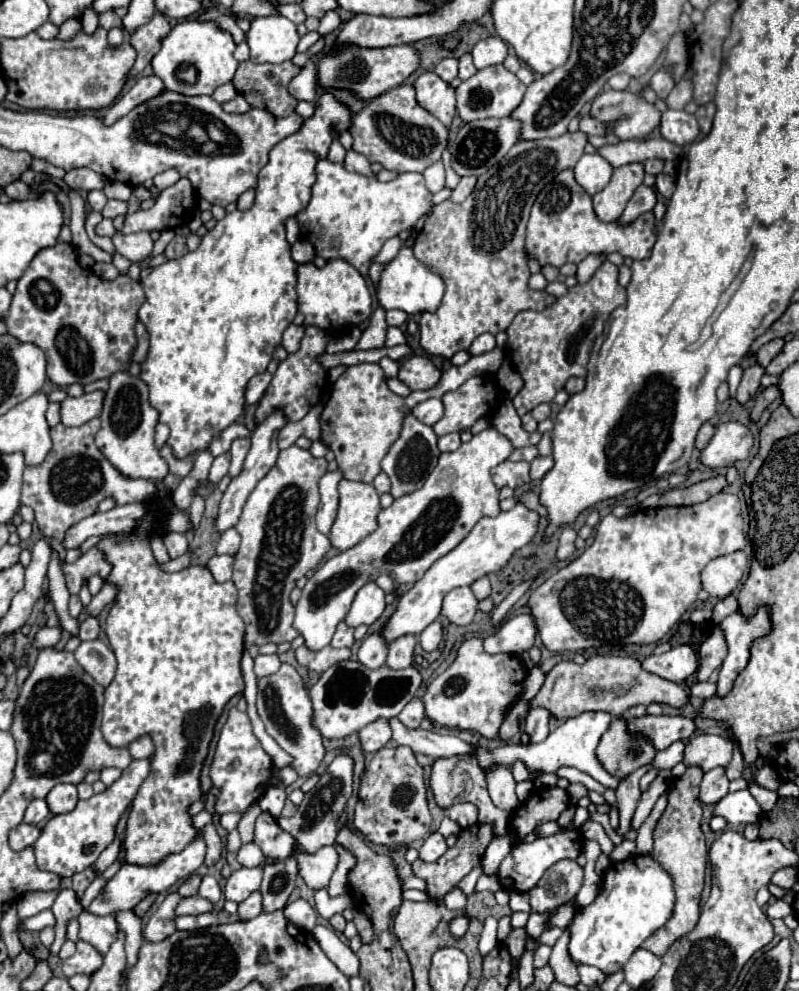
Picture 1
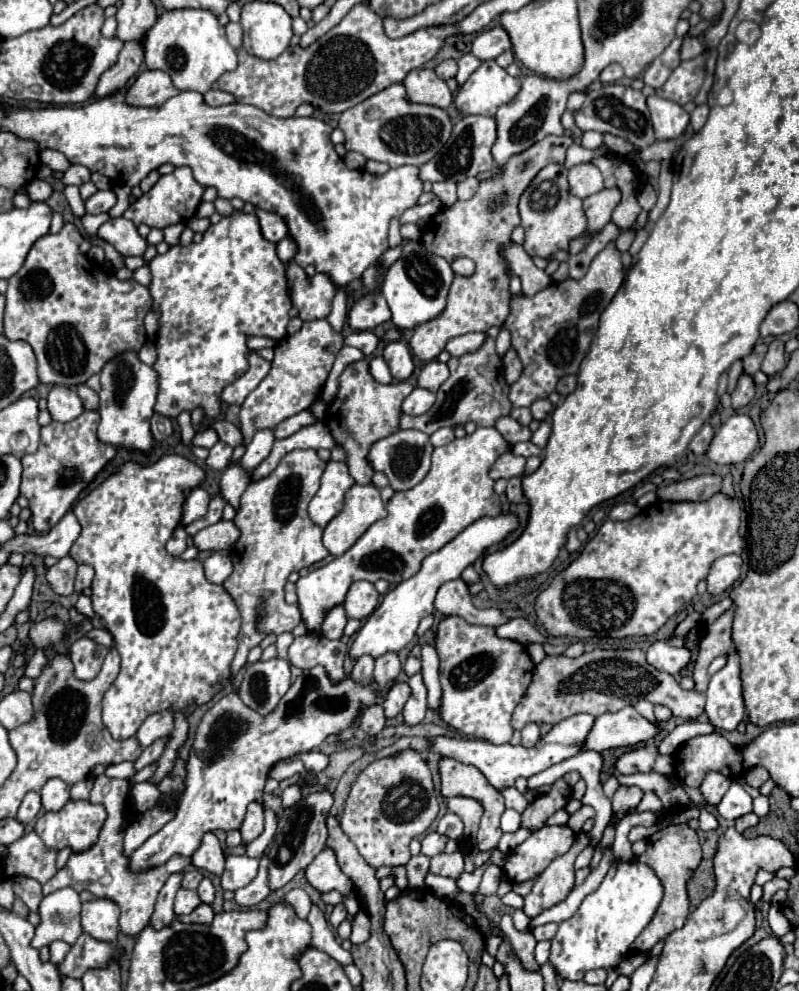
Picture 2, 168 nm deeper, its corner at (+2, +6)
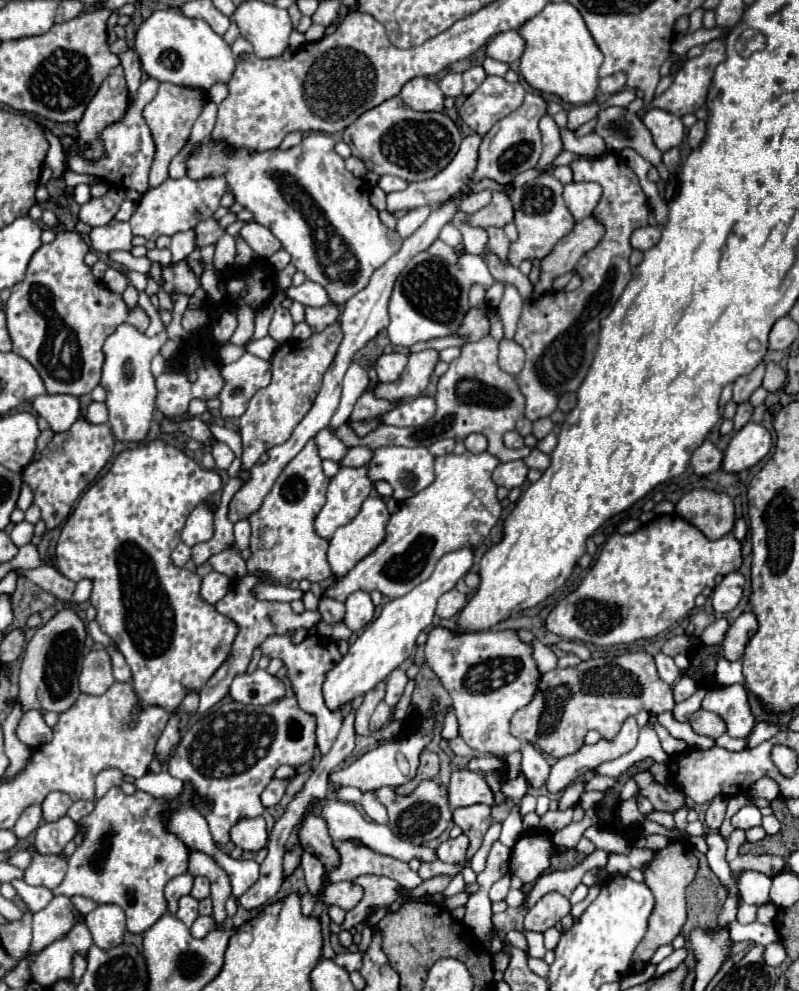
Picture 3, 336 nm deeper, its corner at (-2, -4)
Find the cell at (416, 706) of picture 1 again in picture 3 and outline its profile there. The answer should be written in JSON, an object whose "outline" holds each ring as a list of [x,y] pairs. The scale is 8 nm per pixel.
{"outline":[[[400,667],[394,669],[394,671],[386,677],[386,695],[384,695],[384,701],[386,701],[390,707],[394,707],[394,705],[398,703],[402,691],[404,691],[404,687],[406,687],[406,683],[408,683],[408,677],[406,677],[404,669],[400,669]]]}

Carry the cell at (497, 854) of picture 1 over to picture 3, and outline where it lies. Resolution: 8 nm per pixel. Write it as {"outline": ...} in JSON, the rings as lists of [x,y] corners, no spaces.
{"outline":[[[504,875],[500,881],[496,881],[490,889],[490,899],[492,901],[504,901],[510,889],[510,875]]]}

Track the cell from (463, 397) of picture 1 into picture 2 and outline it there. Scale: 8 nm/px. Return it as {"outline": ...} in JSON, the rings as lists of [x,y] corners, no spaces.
{"outline":[[[488,337],[484,341],[484,345],[474,353],[468,353],[462,357],[452,357],[448,361],[448,367],[450,367],[450,377],[438,389],[434,407],[420,417],[402,415],[402,419],[400,419],[402,429],[418,429],[418,431],[432,435],[440,427],[458,427],[468,421],[474,421],[480,427],[492,427],[498,417],[508,415],[512,411],[510,401],[508,401],[510,385],[504,379],[502,359],[494,351],[494,339]]]}

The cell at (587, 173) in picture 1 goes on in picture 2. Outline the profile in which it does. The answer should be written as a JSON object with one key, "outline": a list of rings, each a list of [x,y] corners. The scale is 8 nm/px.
{"outline":[[[590,161],[568,169],[568,181],[570,181],[570,193],[580,199],[598,193],[604,187],[600,169],[596,169],[596,165],[592,165]]]}

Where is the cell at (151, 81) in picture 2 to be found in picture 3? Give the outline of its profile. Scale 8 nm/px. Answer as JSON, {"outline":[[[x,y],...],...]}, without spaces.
{"outline":[[[162,83],[156,97],[144,107],[144,119],[150,127],[154,145],[156,145],[156,153],[154,153],[154,161],[152,161],[152,169],[150,169],[150,187],[158,187],[166,177],[168,177],[168,165],[172,161],[172,157],[186,145],[188,137],[190,137],[190,129],[194,125],[194,121],[198,119],[198,115],[202,113],[202,107],[206,105],[206,91],[192,91],[192,87],[176,87],[172,83]]]}

